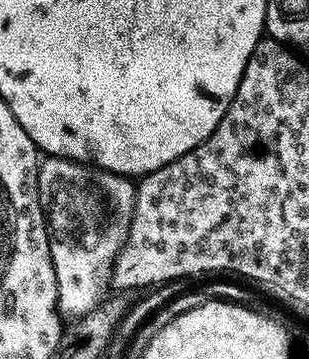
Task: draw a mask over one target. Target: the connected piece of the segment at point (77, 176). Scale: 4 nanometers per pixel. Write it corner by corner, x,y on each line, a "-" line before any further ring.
46,156
38,166
38,200
46,213
50,234
50,257
56,270
58,310
63,317
77,318
88,314
107,299
116,258
130,233
130,219
134,213
136,184
129,176
121,176
92,164
81,164
59,156

